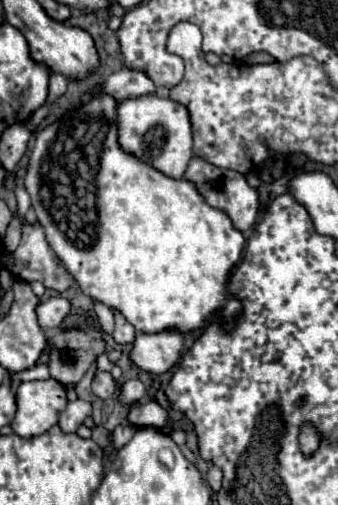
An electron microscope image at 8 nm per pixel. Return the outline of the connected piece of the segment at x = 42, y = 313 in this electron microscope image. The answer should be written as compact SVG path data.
M51 297L49 301L45 303L39 303L35 313L37 313L37 321L39 321L39 327L41 329L53 329L53 327L59 327L61 321L65 319L65 315L69 313L69 301L63 299L63 297Z

